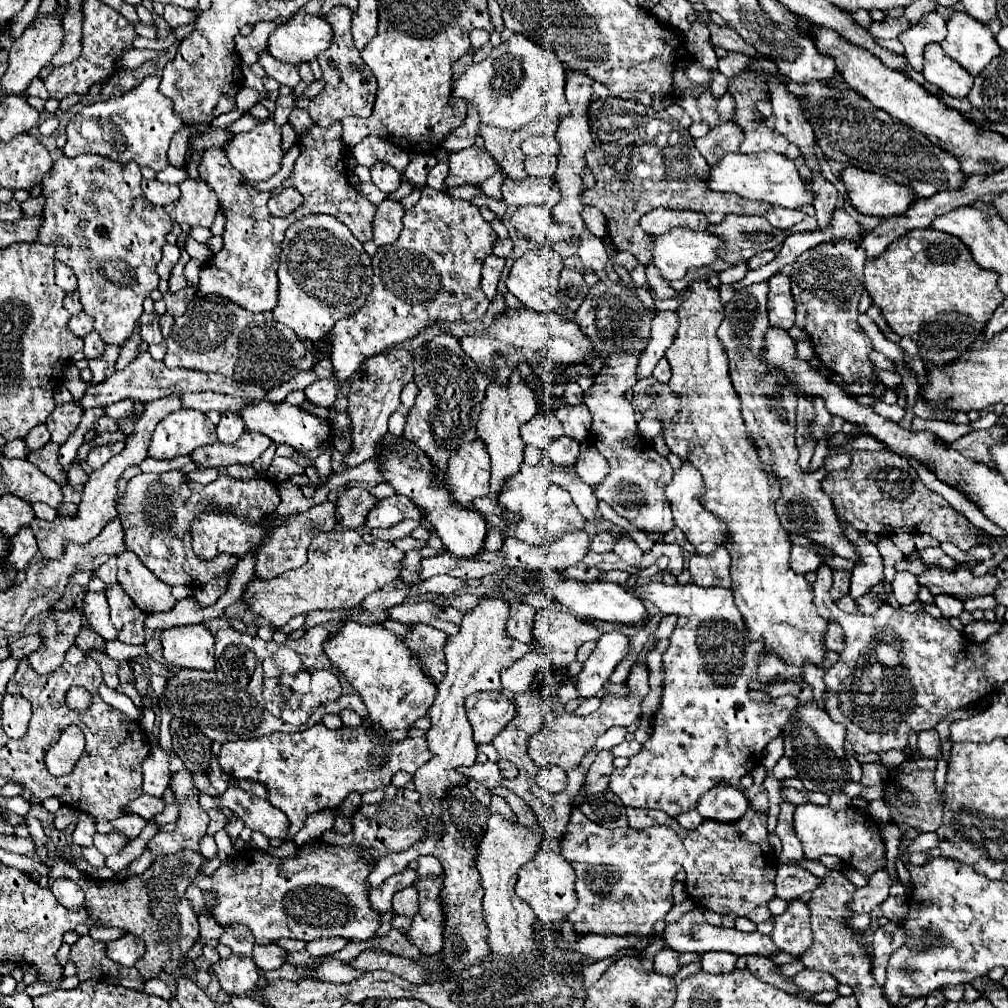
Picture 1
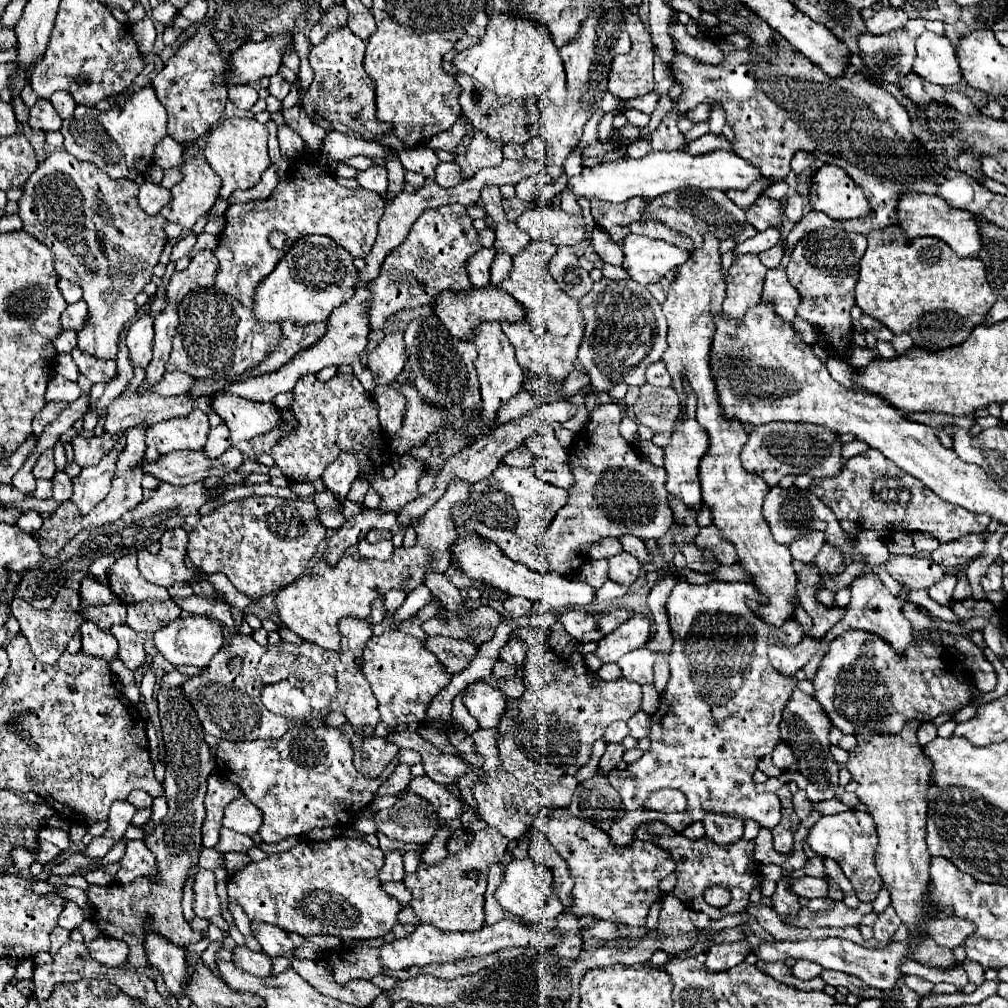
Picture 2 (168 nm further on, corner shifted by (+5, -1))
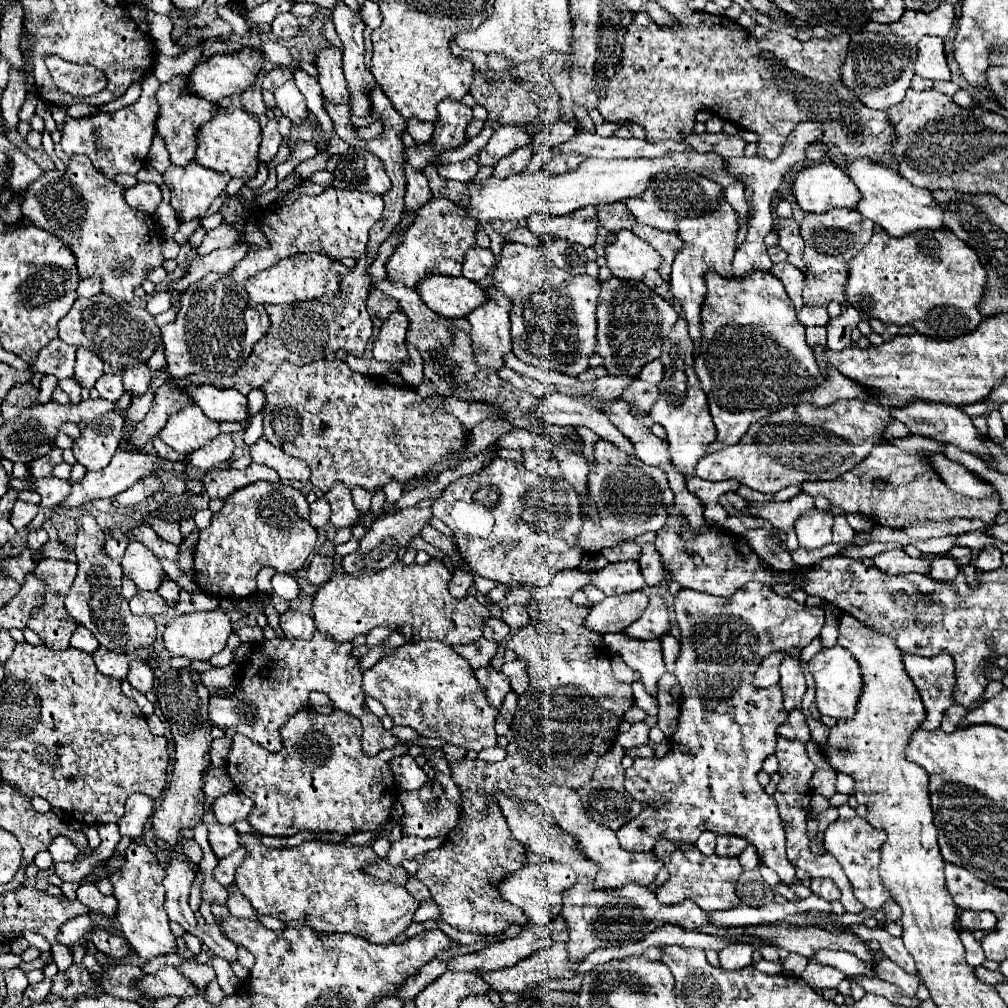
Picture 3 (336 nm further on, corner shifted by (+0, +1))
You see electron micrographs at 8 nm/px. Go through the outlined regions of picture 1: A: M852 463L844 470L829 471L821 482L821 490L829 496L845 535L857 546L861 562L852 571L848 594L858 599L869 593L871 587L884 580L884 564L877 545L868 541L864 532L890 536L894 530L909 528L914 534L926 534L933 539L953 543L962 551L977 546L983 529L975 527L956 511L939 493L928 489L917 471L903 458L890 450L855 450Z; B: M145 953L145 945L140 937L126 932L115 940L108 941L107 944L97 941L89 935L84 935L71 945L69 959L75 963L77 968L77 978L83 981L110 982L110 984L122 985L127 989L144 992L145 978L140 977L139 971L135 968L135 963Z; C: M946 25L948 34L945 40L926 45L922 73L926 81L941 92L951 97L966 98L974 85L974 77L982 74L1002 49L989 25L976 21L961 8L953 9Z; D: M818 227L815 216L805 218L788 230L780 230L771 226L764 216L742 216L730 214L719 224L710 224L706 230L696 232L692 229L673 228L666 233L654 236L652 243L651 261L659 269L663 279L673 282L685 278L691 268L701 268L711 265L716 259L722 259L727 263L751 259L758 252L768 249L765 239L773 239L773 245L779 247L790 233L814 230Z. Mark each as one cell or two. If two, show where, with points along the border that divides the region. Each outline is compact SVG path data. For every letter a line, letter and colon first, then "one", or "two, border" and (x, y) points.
A: two, border (840, 520), (844, 520), (863, 533)
B: two, border (106, 944), (105, 953), (112, 960), (127, 967), (134, 966)
C: two, border (940, 42), (942, 50), (973, 77)
D: two, border (705, 230), (713, 233), (722, 242), (717, 252), (718, 256)

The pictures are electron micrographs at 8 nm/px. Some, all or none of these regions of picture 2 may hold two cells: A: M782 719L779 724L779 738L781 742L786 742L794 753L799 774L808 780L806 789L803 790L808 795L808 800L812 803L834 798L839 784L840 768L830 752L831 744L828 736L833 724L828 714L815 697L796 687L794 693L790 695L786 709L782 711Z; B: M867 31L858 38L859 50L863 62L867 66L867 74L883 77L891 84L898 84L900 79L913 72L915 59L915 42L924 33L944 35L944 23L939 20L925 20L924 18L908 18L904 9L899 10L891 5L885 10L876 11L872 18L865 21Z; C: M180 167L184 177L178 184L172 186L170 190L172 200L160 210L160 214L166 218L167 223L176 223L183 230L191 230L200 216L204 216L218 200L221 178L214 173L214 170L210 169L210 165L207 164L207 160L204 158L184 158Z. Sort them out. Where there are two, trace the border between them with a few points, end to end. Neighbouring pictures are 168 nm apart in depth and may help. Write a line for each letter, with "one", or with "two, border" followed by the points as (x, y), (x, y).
A: one
B: two, border (911, 19), (900, 29), (889, 33), (874, 34), (867, 31)
C: one

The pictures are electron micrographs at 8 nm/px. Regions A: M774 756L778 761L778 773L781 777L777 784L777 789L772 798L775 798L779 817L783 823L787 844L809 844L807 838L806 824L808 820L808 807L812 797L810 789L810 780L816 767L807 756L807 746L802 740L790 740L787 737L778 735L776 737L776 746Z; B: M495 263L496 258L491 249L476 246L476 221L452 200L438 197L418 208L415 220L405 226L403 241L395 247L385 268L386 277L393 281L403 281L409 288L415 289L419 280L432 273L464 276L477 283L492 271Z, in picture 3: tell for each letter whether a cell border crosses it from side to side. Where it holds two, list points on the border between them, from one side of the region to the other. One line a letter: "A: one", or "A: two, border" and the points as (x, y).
A: one
B: two, border (475, 245), (464, 254), (460, 269), (462, 275)

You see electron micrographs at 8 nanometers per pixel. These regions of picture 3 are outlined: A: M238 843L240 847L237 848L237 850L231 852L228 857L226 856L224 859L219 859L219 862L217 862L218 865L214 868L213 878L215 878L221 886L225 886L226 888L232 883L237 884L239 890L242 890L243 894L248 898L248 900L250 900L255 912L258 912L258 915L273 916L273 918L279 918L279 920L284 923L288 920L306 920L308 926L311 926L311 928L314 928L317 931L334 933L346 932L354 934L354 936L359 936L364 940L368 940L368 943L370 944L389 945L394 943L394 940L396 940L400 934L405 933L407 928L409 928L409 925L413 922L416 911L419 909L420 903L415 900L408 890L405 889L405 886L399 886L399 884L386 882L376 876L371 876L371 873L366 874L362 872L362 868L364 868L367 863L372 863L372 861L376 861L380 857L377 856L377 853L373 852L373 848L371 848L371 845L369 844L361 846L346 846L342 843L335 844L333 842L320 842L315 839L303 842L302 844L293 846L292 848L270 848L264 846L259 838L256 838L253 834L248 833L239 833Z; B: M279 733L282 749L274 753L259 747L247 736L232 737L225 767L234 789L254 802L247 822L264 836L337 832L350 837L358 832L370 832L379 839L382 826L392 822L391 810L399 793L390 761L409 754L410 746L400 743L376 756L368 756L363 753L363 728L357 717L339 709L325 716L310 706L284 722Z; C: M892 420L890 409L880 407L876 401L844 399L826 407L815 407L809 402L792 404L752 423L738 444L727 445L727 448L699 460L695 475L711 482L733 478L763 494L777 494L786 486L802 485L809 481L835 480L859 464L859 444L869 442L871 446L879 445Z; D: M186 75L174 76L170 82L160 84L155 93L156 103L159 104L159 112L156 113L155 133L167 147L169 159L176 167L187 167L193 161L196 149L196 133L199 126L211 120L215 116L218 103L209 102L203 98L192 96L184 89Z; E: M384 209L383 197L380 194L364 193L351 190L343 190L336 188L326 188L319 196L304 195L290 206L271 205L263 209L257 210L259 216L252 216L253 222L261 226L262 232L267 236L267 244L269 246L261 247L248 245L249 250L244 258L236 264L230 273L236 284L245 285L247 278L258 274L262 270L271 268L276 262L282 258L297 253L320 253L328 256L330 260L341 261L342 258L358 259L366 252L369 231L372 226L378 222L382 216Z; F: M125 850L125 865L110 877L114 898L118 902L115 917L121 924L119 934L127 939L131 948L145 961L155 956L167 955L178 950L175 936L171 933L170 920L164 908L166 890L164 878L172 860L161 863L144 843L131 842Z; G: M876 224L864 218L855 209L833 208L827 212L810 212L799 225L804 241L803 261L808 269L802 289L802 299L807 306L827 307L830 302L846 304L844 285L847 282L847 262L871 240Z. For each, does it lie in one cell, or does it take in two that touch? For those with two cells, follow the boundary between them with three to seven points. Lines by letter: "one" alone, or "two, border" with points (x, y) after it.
A: two, border (240, 847), (246, 853), (234, 870), (234, 882)
B: one
C: one
D: one
E: one
F: one
G: one

